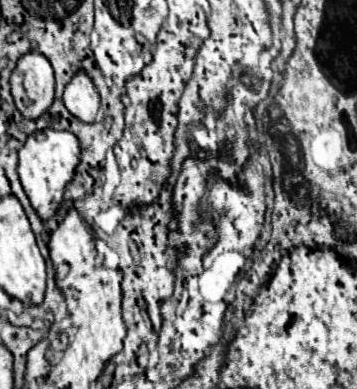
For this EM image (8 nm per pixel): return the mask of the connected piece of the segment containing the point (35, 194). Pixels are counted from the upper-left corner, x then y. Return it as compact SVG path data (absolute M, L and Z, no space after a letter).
M50 128L38 130L26 138L18 156L20 156L18 174L20 174L20 182L24 186L24 192L28 194L34 210L38 212L38 216L42 220L52 218L62 202L64 186L72 180L74 168L80 162L78 138L68 130L50 130Z

